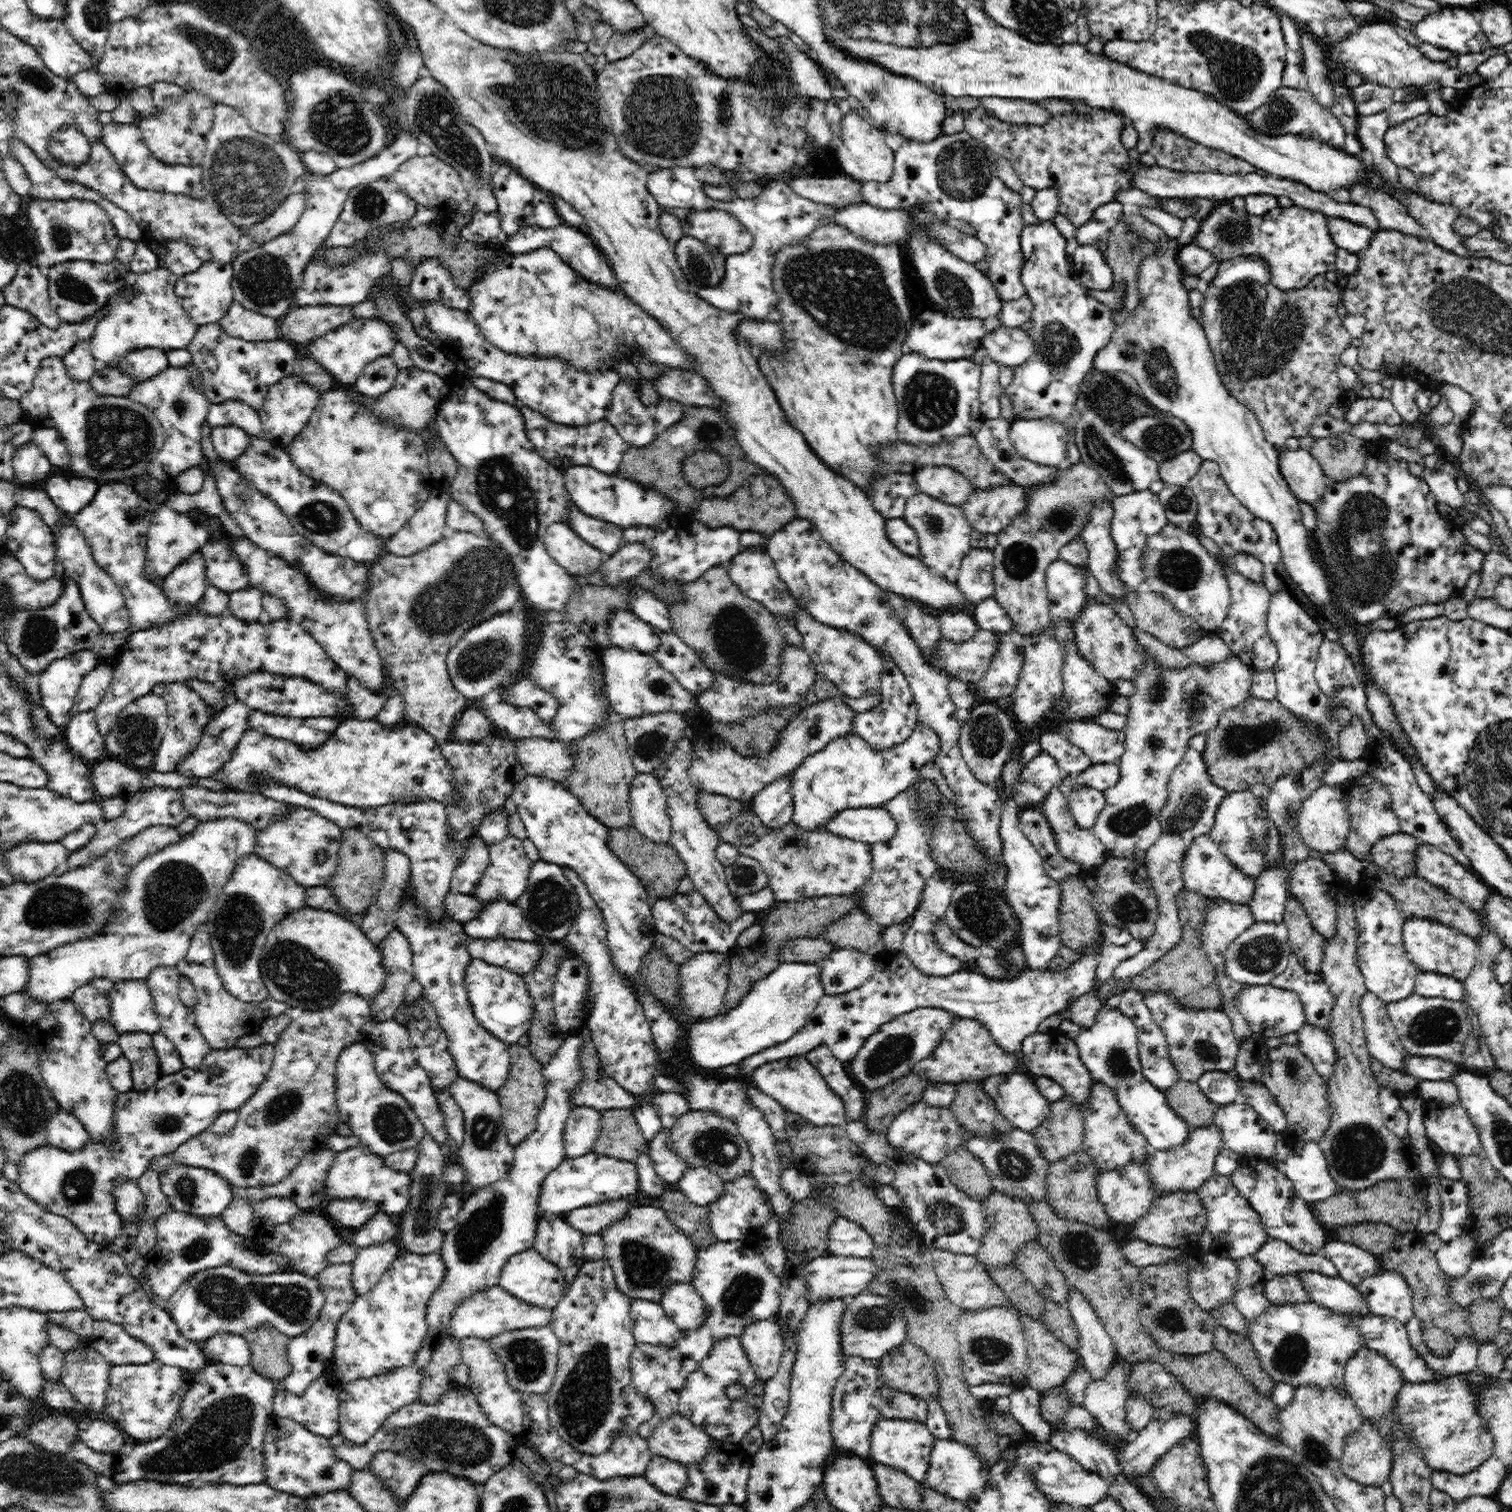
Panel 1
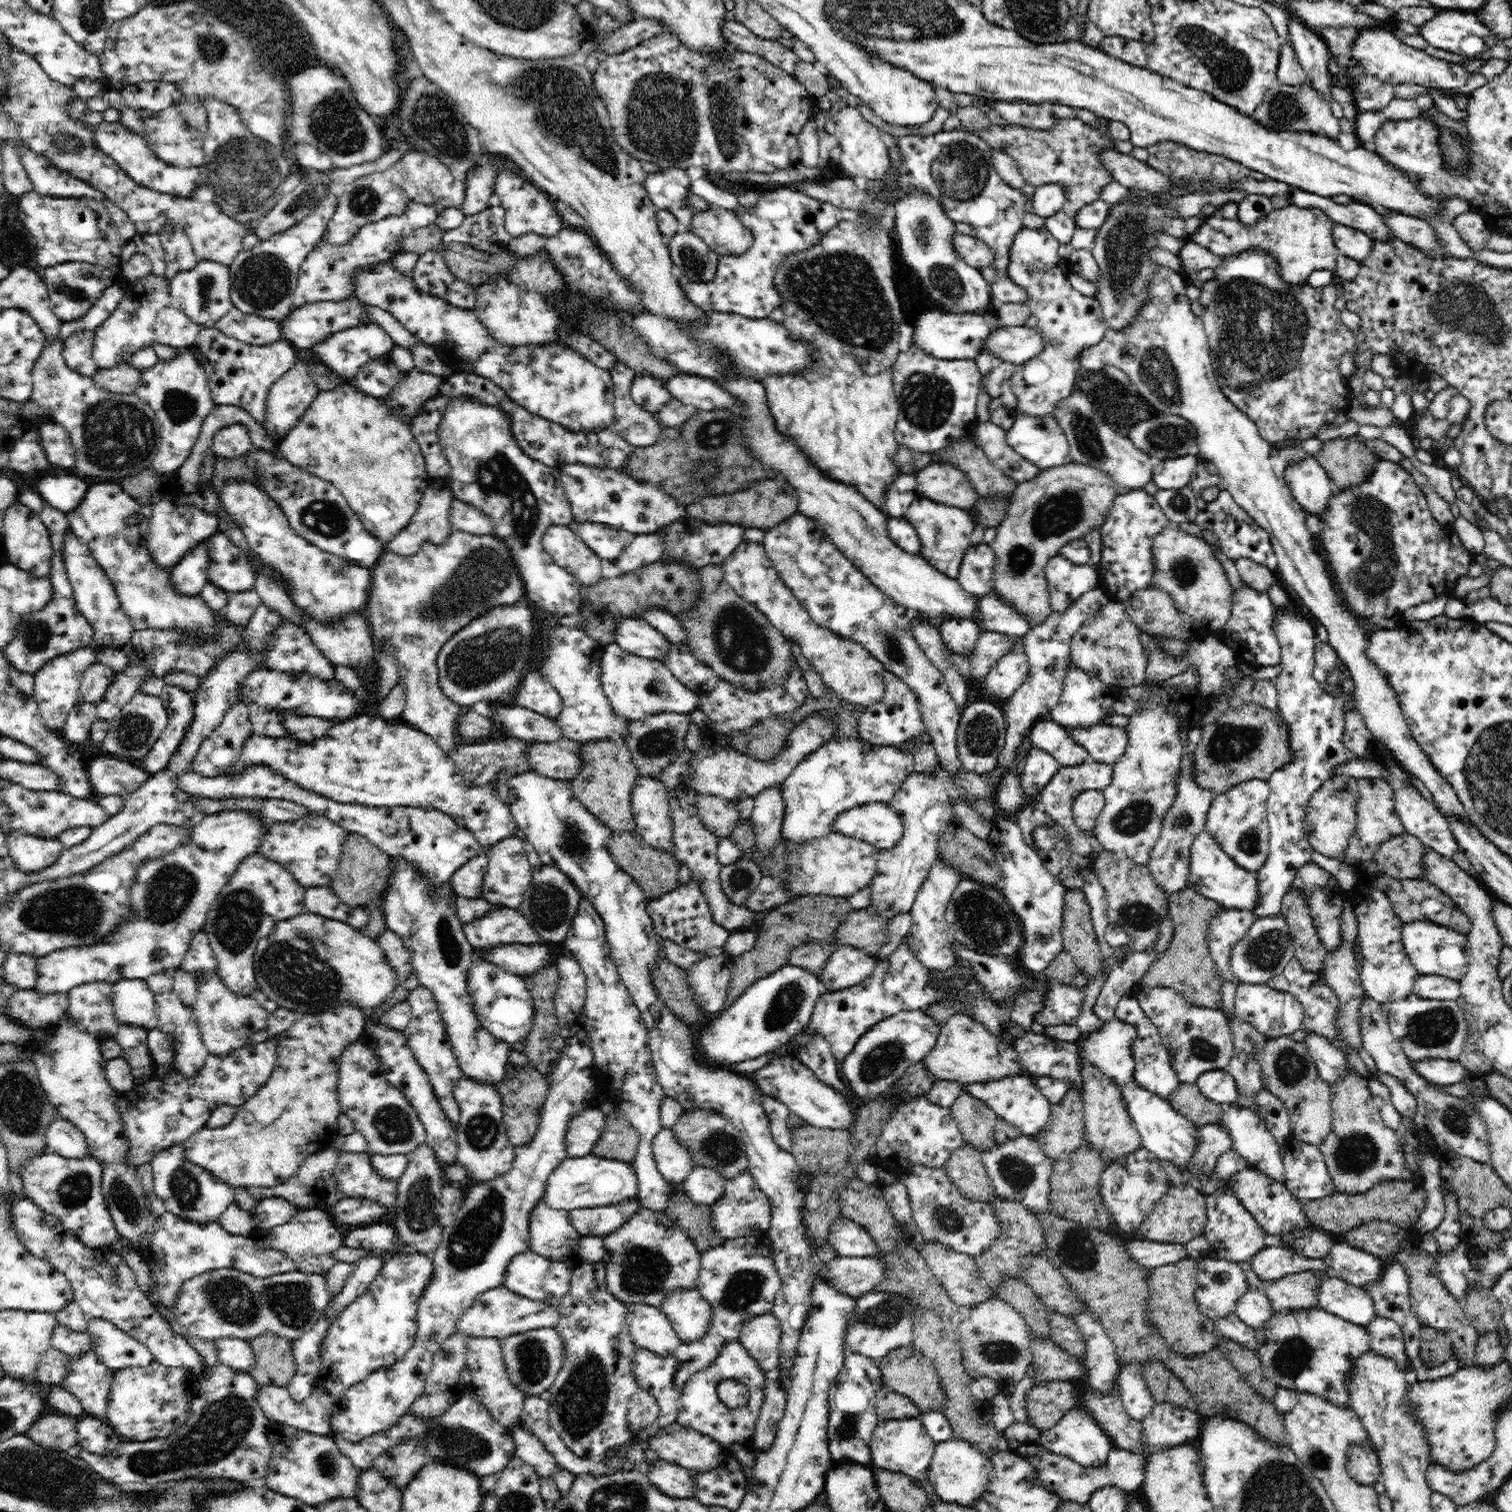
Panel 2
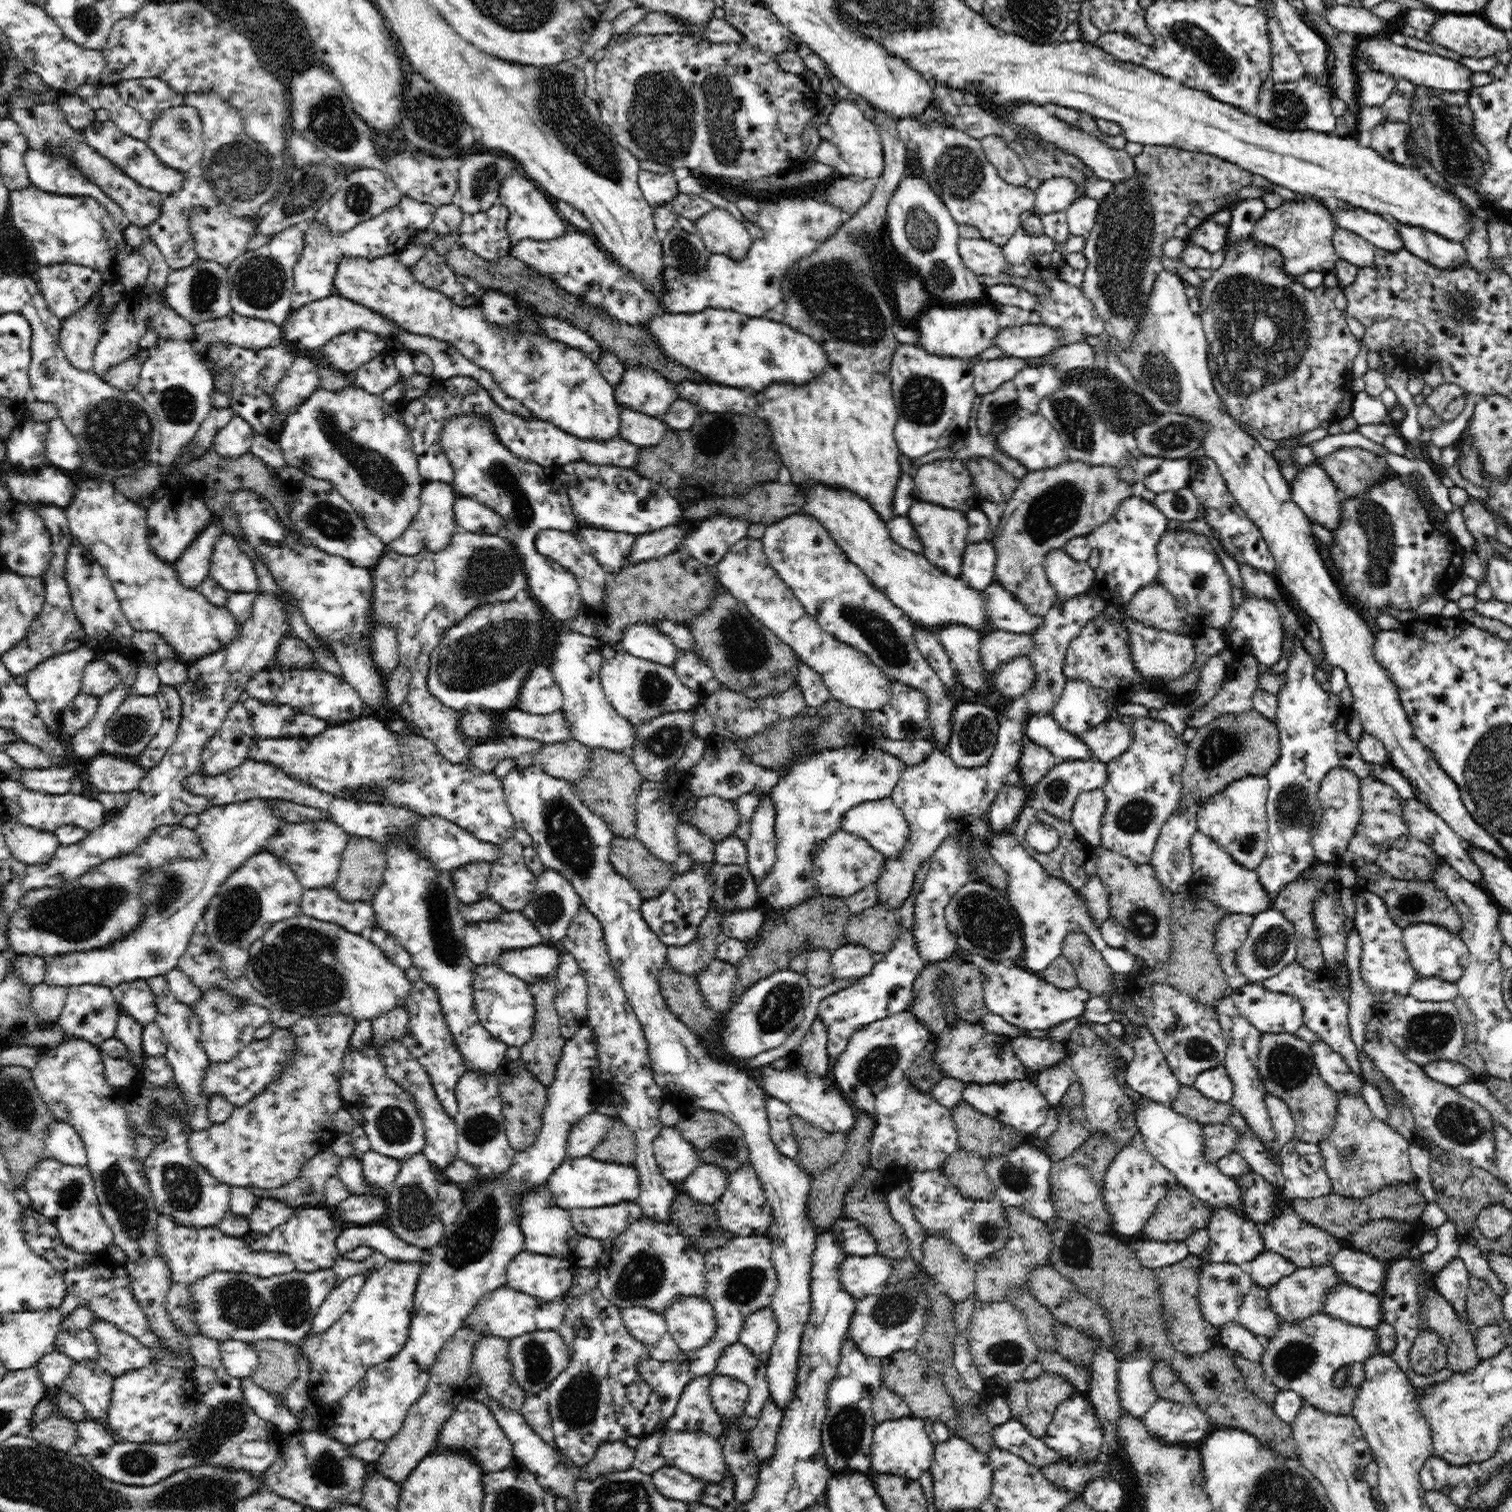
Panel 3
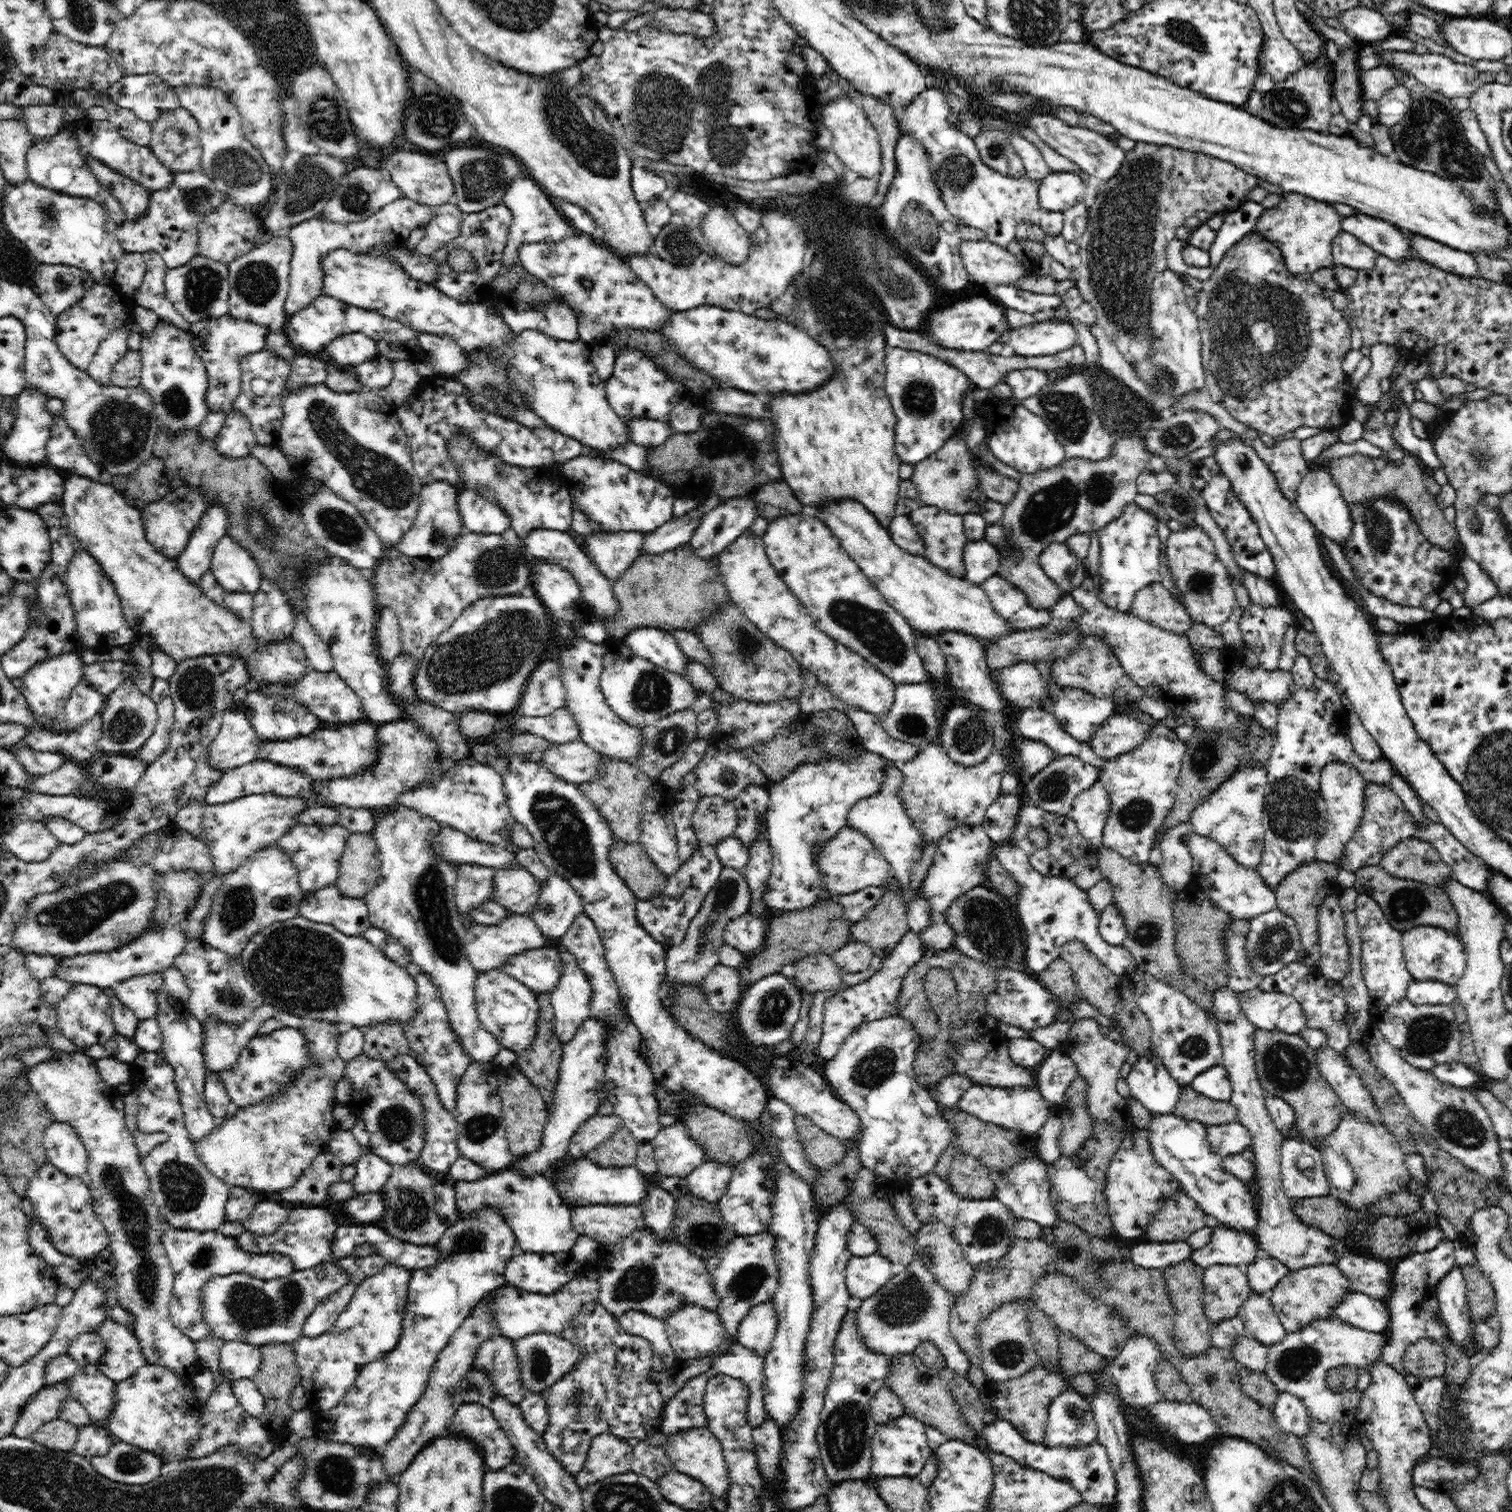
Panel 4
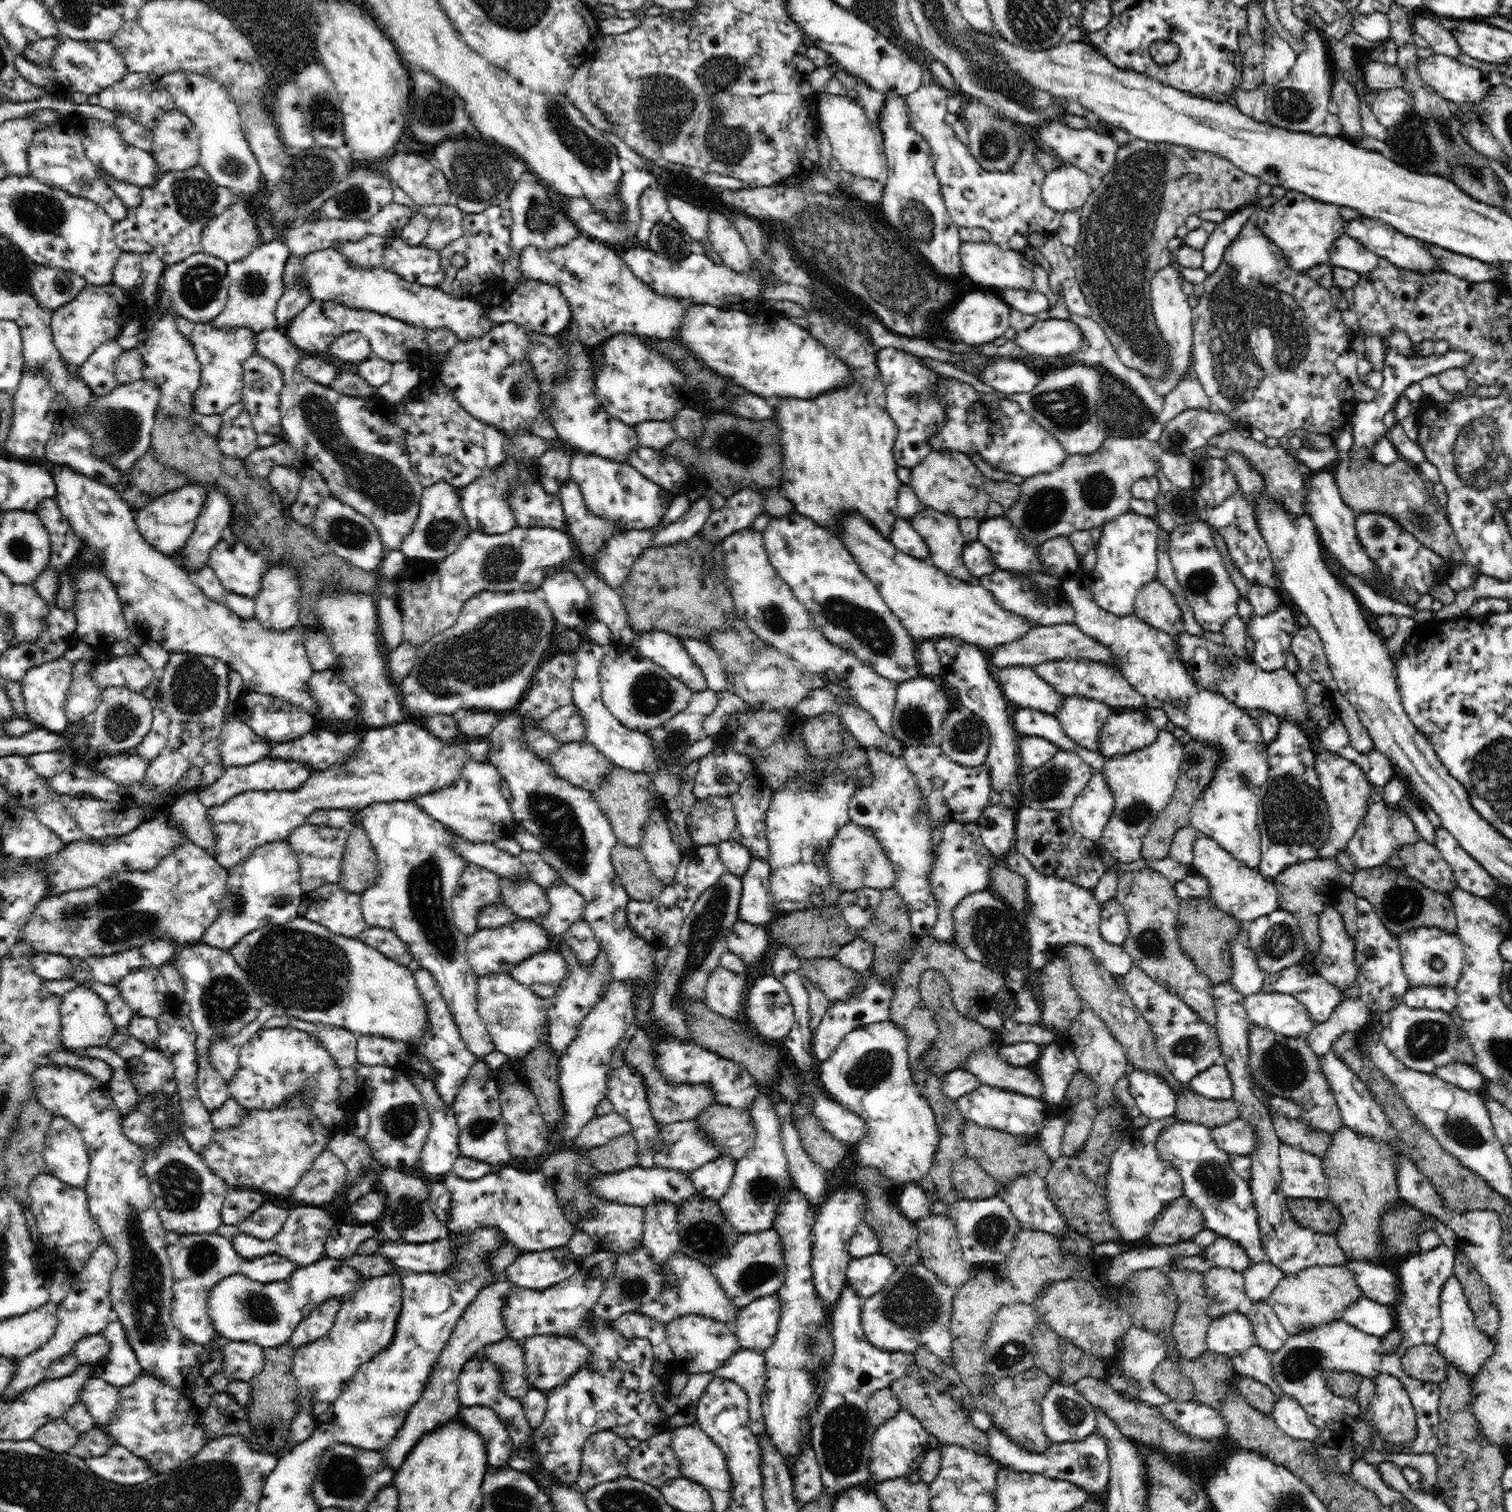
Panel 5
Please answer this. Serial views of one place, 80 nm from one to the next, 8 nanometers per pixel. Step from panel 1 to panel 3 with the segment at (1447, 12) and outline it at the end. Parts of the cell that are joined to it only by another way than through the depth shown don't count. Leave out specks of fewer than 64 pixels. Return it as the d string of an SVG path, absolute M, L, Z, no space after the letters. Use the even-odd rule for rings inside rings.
M1438 14L1436 22L1432 24L1432 28L1428 30L1427 34L1431 36L1434 42L1458 52L1463 57L1476 58L1476 60L1488 58L1488 56L1496 56L1496 54L1506 52L1511 48L1506 31L1494 27L1486 18L1479 14Z

